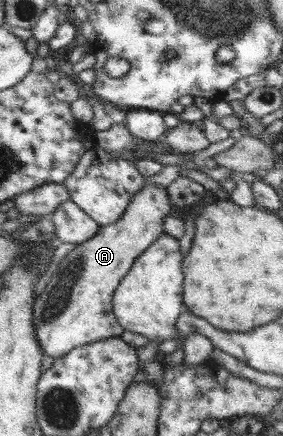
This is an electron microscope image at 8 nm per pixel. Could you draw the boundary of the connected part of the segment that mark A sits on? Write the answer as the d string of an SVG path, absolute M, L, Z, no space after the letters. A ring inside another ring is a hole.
M146 181L146 186L130 198L127 210L120 219L112 224L100 226L92 238L76 244L75 248L68 252L58 265L56 272L52 274L51 280L47 282L44 292L35 298L32 305L34 334L43 354L58 358L83 344L122 336L125 330L118 324L113 313L114 291L134 264L136 257L164 233L162 221L169 215L172 206L173 203L168 198L166 188Z

